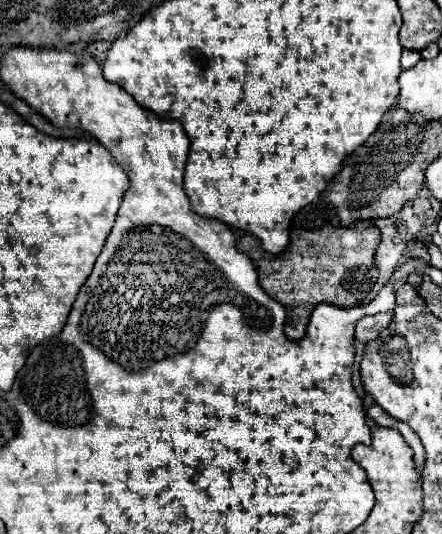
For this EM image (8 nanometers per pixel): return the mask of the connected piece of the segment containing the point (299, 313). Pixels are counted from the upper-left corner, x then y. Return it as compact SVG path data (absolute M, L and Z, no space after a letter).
M324 200L300 210L294 218L294 224L290 246L278 256L262 252L260 240L250 234L238 240L238 250L248 254L256 264L260 272L260 284L264 286L266 294L286 308L286 336L290 340L300 340L306 332L308 318L318 304L328 302L332 306L352 308L370 294L378 280L374 254L380 244L380 230L374 224L366 224L362 240L356 248L342 246L342 234L346 228L338 224L336 210L330 208L330 204L324 204Z

